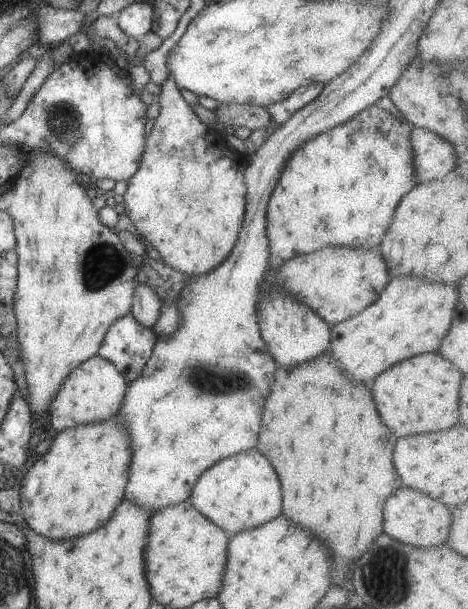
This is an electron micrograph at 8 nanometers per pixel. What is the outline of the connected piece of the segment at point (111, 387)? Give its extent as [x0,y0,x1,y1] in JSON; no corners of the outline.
[48,355,128,432]

